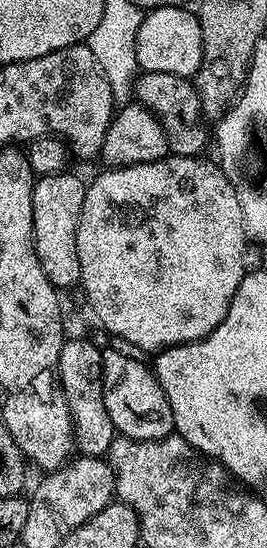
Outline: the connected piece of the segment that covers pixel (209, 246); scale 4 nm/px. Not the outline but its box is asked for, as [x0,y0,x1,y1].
[75,154,245,352]

